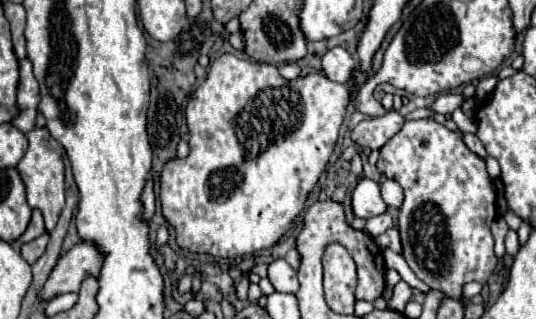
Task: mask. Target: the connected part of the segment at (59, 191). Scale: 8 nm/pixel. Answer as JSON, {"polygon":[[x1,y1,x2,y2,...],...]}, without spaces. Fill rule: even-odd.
{"polygon":[[33,129,27,133,29,149,23,155,23,159,17,163,17,171,21,173,21,179,27,185,27,201,33,209,39,209,45,221,45,231,51,233,57,225,59,213,65,205,65,185,63,185,63,147,49,135,49,131]]}

